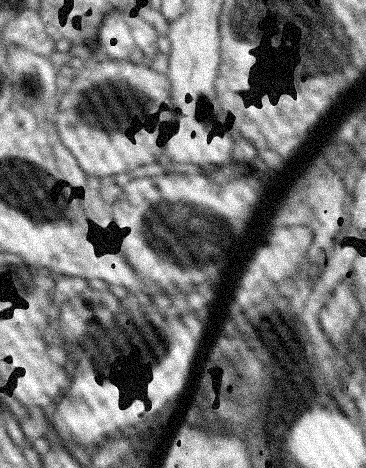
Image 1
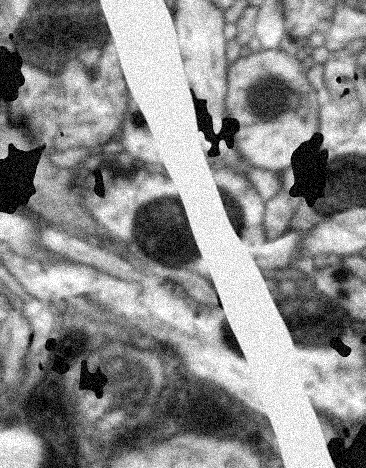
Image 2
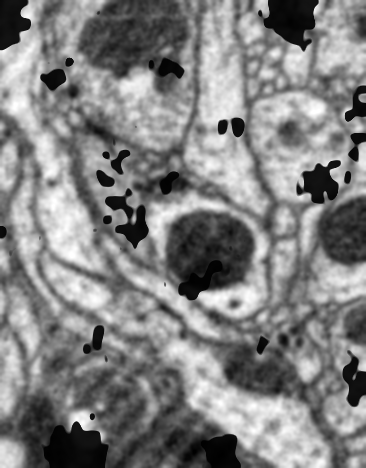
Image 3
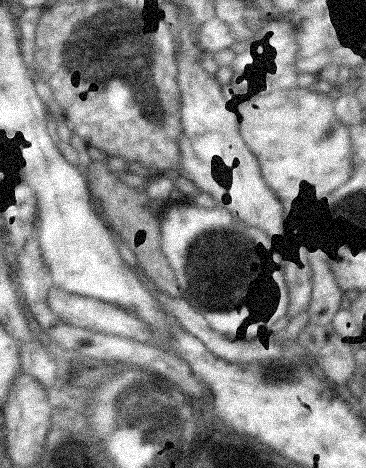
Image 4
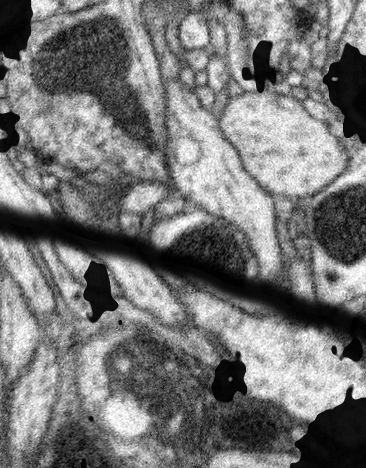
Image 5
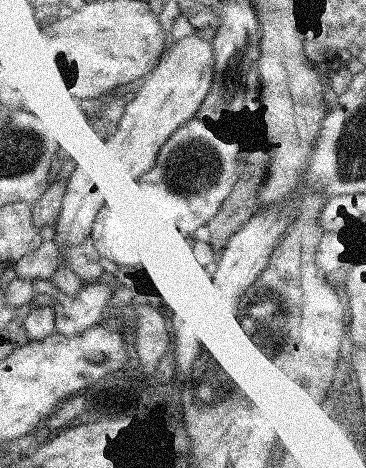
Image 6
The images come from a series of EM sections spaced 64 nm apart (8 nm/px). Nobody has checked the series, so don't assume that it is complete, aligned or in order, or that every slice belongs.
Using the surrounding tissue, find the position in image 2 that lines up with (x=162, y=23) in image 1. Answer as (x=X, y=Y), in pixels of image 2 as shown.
(x=229, y=10)

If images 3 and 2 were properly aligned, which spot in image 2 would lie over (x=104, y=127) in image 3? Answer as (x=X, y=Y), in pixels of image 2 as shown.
(x=32, y=129)

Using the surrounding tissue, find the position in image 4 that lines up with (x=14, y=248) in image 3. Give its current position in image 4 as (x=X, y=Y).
(x=19, y=288)

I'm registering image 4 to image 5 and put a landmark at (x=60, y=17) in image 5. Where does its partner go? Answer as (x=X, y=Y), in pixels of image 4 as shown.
(x=89, y=3)

